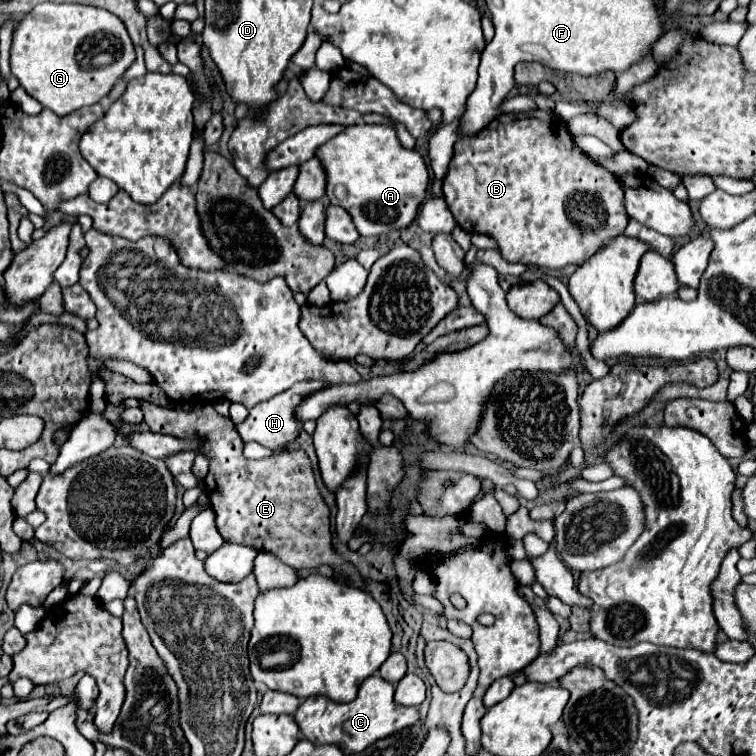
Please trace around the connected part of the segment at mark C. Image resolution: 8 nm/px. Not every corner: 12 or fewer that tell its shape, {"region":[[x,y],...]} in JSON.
{"region":[[368,677],[350,703],[308,697],[304,739],[358,753],[420,723],[394,685]]}

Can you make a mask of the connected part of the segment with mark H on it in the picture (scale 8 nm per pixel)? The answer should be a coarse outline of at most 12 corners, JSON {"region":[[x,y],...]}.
{"region":[[316,379],[258,403],[236,425],[244,441],[286,449],[300,435],[296,407],[330,383]]}

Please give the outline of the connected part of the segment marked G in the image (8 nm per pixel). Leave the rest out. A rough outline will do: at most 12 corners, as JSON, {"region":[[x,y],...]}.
{"region":[[40,3],[10,67],[56,115],[98,103],[134,63],[106,9]]}

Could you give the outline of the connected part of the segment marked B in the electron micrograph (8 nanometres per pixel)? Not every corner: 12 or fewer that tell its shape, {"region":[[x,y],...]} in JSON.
{"region":[[554,111],[462,137],[456,223],[512,263],[580,265],[628,225]]}

